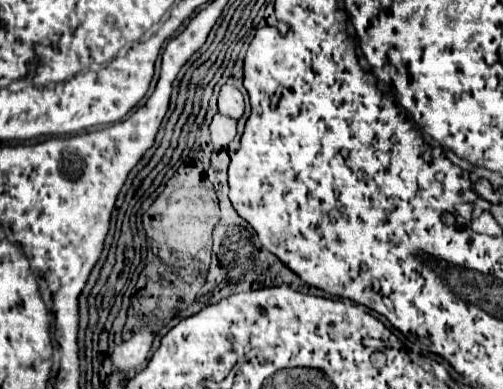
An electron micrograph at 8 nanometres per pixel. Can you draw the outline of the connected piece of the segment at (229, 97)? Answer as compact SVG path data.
M225 83L219 91L217 107L219 107L219 113L223 113L227 117L233 117L233 119L239 119L243 115L243 109L245 109L243 95L233 85Z

